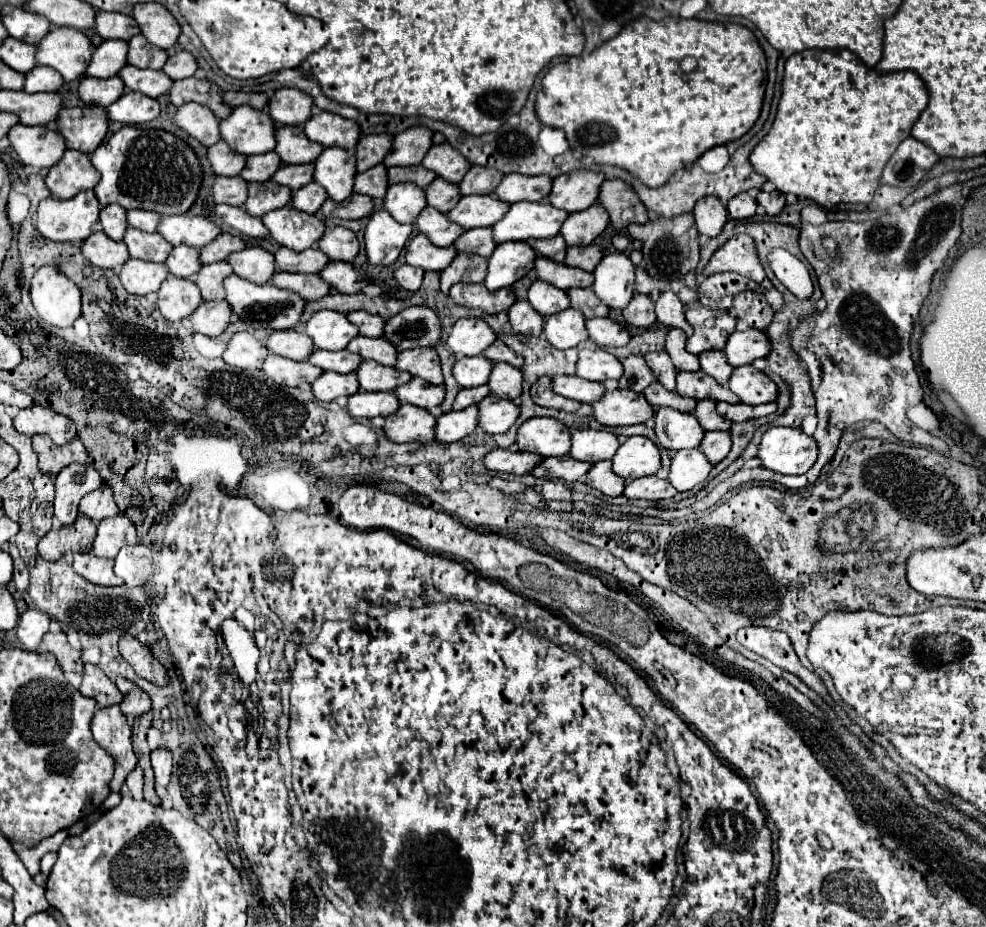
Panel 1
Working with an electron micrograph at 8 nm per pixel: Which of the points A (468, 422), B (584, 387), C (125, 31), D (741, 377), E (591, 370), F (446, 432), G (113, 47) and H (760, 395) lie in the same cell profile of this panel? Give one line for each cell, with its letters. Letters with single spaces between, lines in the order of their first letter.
A F
B
C
D H
E
G

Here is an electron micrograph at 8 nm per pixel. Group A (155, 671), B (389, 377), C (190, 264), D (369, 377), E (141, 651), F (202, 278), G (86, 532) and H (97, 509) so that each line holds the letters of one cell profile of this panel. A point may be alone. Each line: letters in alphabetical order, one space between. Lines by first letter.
A E
B D
C
F
G
H

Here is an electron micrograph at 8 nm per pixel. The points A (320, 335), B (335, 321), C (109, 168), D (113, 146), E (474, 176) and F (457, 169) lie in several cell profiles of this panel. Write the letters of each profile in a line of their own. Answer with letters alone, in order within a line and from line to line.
A B
C D
E
F

